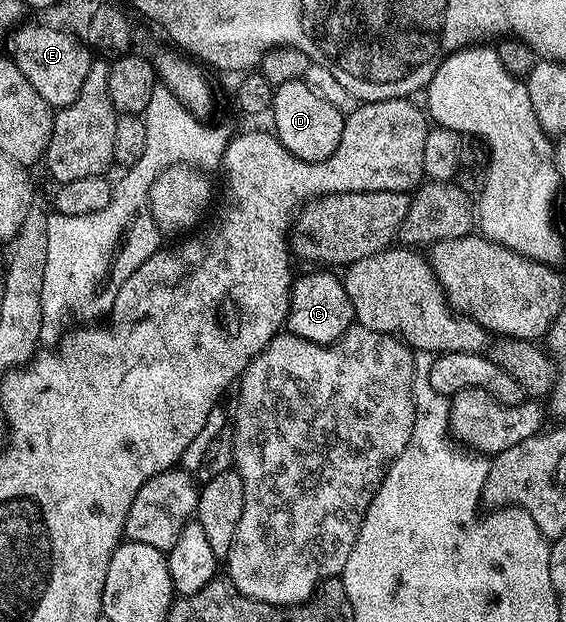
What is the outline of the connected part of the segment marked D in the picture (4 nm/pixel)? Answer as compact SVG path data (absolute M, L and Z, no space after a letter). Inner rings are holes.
M301 80L286 81L286 85L275 88L272 92L270 120L272 119L271 126L276 140L290 153L294 153L294 157L307 163L326 161L326 157L330 157L338 149L345 118L341 111L334 109L334 105L310 93L308 86Z

